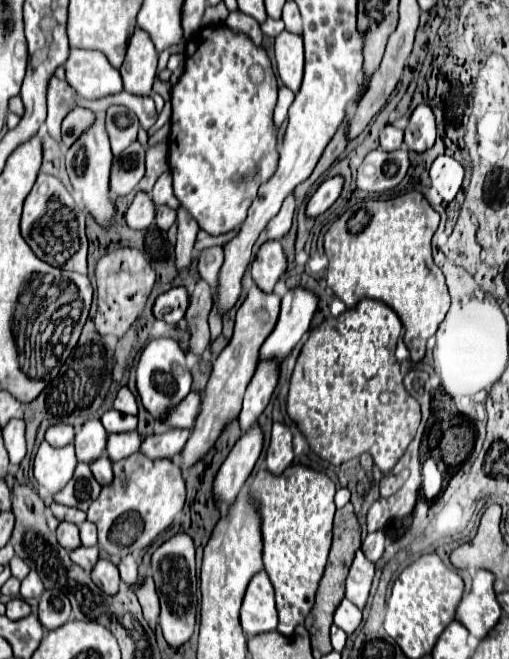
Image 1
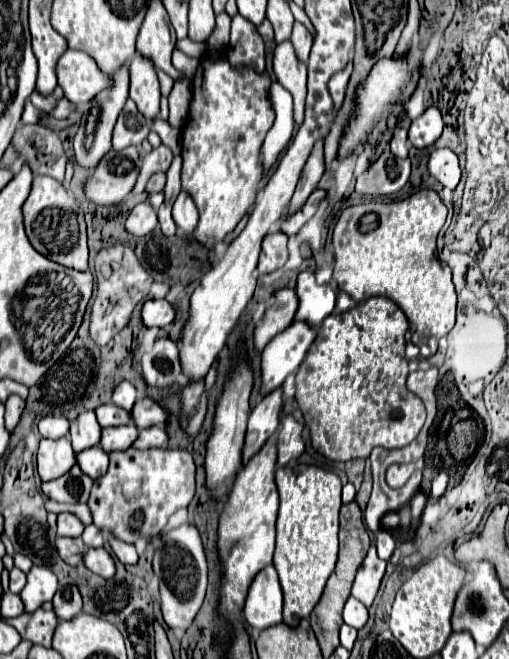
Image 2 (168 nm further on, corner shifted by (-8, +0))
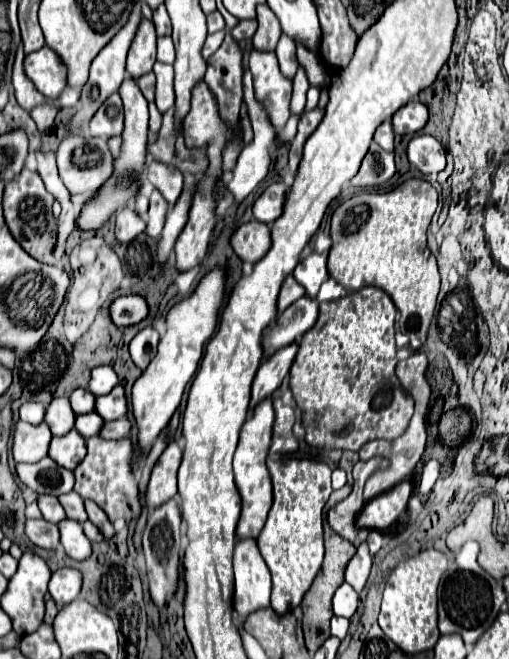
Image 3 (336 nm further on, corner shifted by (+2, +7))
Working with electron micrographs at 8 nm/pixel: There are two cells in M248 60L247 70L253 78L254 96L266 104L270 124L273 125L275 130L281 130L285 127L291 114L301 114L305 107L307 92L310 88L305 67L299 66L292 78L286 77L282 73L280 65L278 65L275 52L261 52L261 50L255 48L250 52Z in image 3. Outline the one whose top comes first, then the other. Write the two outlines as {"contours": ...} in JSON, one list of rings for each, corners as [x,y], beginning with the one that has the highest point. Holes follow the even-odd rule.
{"contours":[[[[253,48],[248,60],[247,70],[253,78],[254,96],[266,104],[270,124],[275,130],[281,130],[292,114],[293,78],[282,73],[275,52]]],[[[299,66],[293,78],[293,95],[290,108],[293,115],[301,114],[307,101],[310,84],[305,67]]]]}

